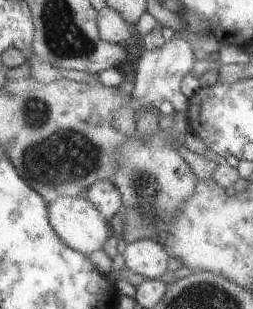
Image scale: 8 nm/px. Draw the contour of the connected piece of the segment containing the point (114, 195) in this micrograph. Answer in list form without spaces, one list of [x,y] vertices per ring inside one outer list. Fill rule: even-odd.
[[[109,178],[96,181],[86,191],[84,197],[99,209],[107,221],[113,219],[113,215],[124,207],[124,197],[121,190]]]

